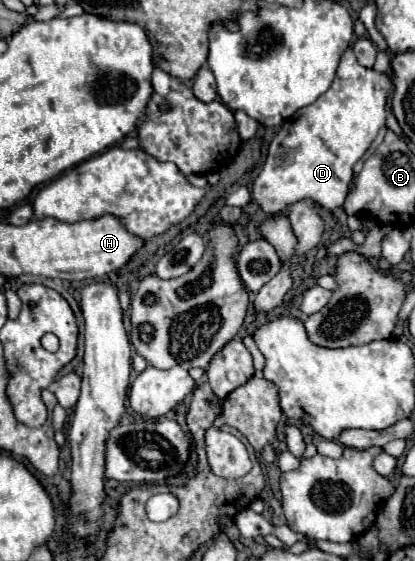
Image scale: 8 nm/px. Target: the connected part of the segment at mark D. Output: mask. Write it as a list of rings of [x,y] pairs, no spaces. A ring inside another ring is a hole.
[[[348,48],[340,60],[332,86],[316,102],[300,108],[292,118],[288,118],[278,136],[270,142],[262,172],[258,174],[252,186],[252,196],[262,208],[262,212],[268,216],[278,216],[300,200],[312,200],[314,206],[324,210],[340,208],[348,194],[348,182],[352,180],[354,164],[366,154],[378,130],[386,124],[386,102],[390,94],[392,80],[386,74],[360,66],[352,48]]]

